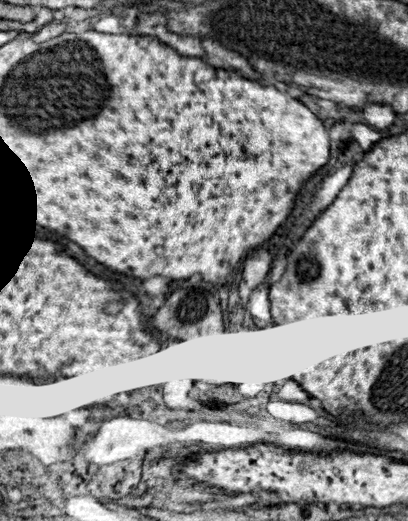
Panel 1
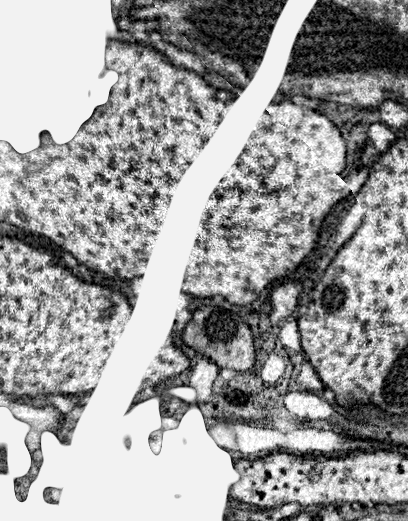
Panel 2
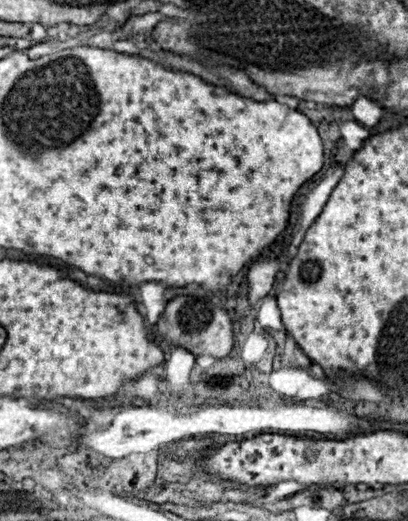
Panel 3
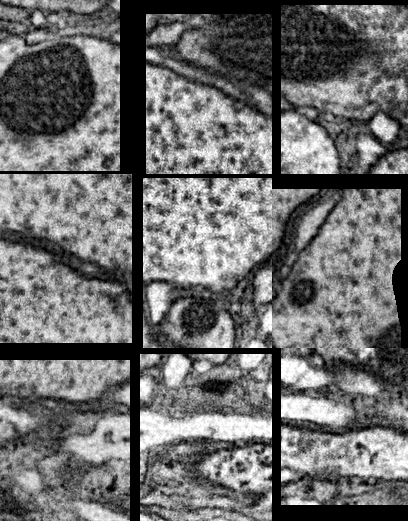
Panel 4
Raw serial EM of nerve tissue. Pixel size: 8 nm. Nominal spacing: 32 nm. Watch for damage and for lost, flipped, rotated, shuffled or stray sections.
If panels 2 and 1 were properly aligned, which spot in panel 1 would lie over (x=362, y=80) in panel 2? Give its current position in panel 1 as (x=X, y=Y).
(x=343, y=80)

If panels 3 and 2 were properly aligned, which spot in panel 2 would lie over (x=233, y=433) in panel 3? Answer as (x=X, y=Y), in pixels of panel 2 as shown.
(x=246, y=452)

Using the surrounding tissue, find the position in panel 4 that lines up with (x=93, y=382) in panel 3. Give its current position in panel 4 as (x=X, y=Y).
(x=78, y=386)

